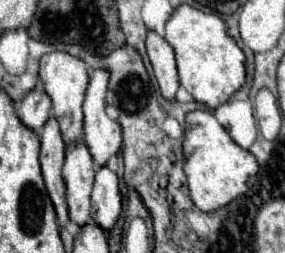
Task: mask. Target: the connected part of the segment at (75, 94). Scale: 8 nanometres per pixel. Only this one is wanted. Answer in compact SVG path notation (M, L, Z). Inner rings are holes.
M56 50L50 54L44 54L40 58L40 78L44 82L44 90L46 94L52 98L52 116L58 120L64 142L66 144L74 144L80 140L82 134L82 100L84 100L84 92L88 86L88 66L84 64L84 60Z

